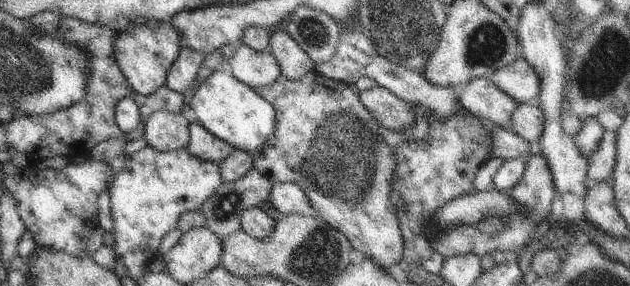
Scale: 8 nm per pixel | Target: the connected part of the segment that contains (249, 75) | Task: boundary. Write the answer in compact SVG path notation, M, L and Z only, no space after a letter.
M243 43L226 61L226 65L226 69L235 79L254 90L270 86L282 74L273 54L269 51L257 51Z

